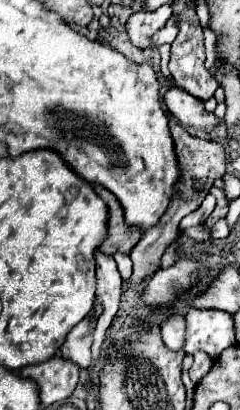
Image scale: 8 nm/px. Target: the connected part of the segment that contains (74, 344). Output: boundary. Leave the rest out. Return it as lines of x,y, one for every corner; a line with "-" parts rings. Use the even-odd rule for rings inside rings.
87,315
83,321
79,321
67,335
65,343
61,345
61,355
65,359
71,359
79,367
87,369
91,365
91,345
93,345
93,331
95,331
95,319

